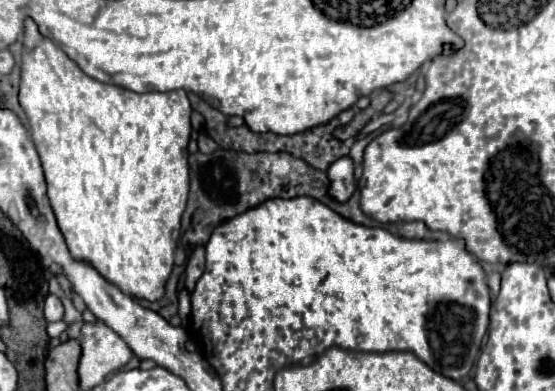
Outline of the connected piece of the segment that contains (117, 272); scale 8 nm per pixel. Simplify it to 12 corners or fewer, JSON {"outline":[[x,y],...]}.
{"outline":[[25,21],[19,103],[73,259],[159,301],[183,89],[87,77]]}

